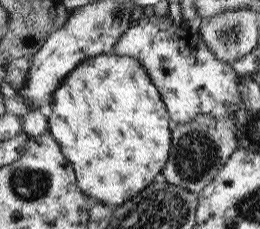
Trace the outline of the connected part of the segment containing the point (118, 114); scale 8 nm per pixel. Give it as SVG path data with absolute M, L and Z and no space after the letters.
M112 53L100 54L87 59L61 83L60 89L53 95L52 114L48 118L49 133L55 137L57 143L62 143L61 151L70 155L70 163L74 163L74 171L77 175L77 186L97 202L104 205L120 206L129 201L131 197L138 197L152 182L154 177L165 169L166 162L170 157L170 127L168 127L168 112L162 103L160 89L149 79L148 73L141 67L140 63L128 57L128 55L114 55Z

